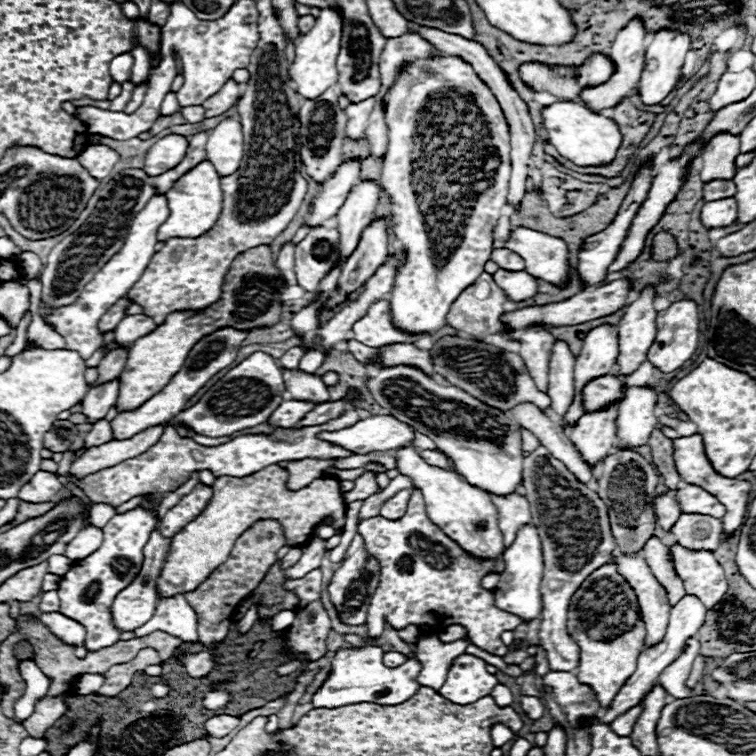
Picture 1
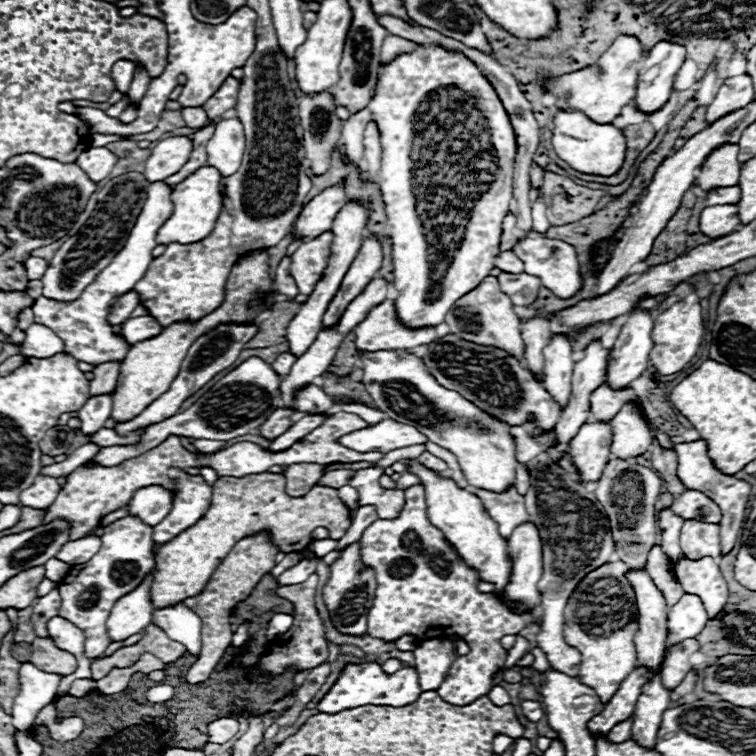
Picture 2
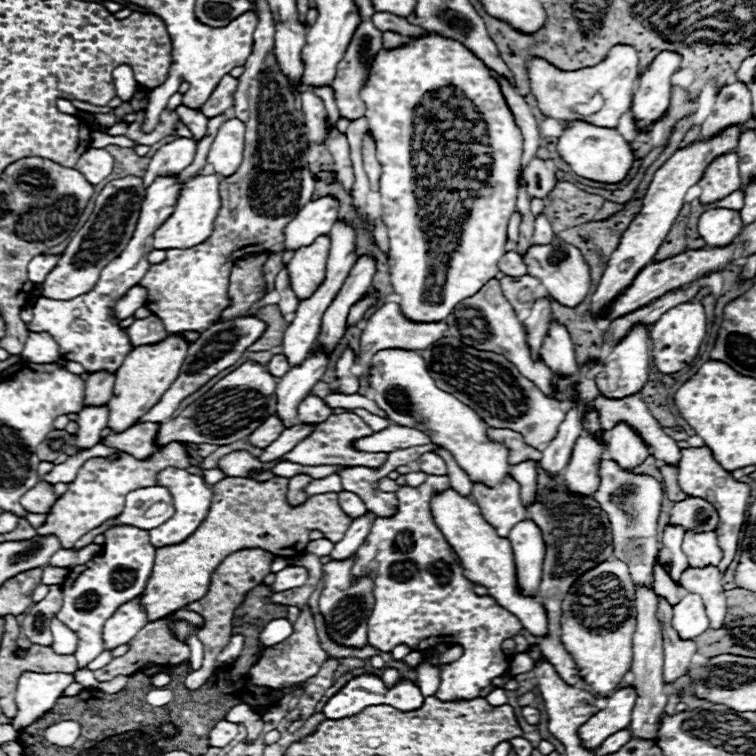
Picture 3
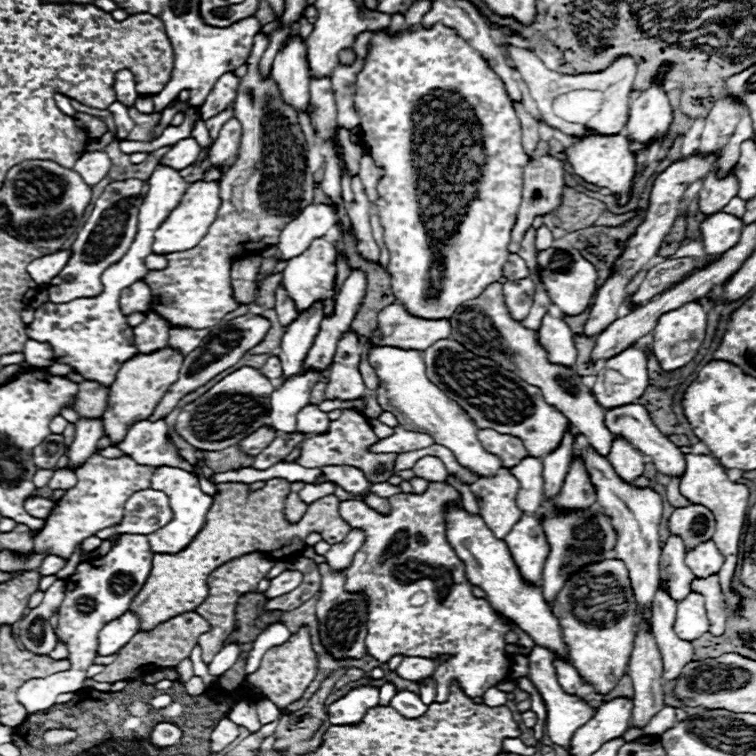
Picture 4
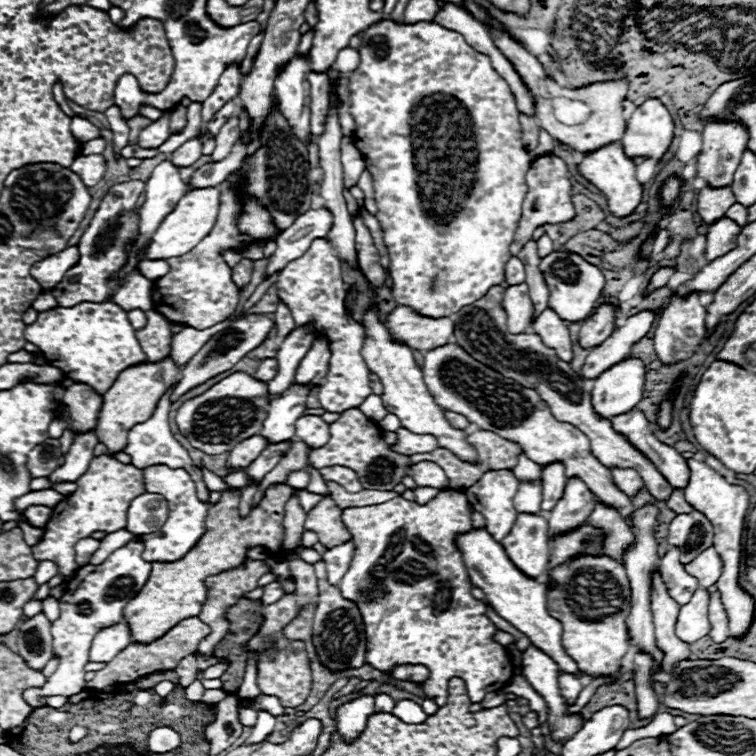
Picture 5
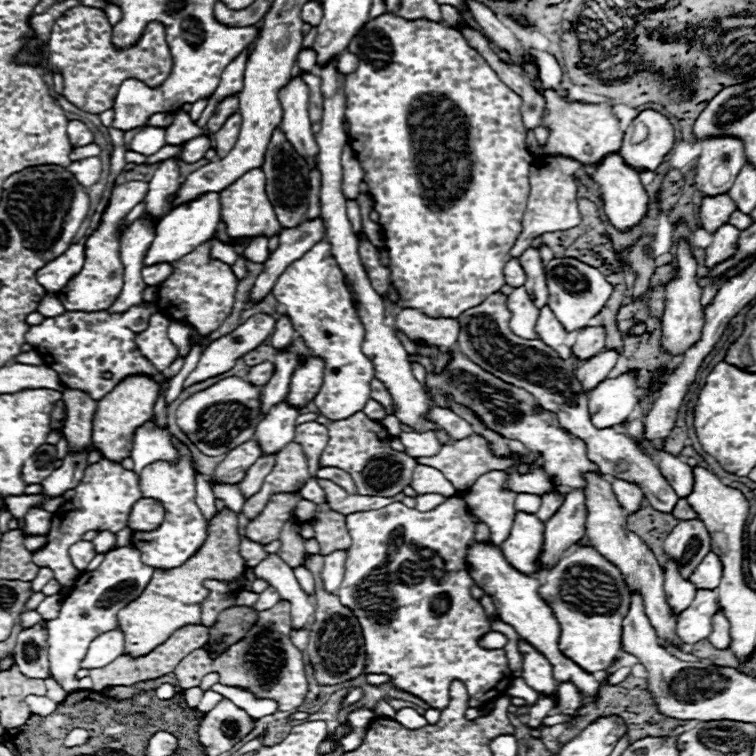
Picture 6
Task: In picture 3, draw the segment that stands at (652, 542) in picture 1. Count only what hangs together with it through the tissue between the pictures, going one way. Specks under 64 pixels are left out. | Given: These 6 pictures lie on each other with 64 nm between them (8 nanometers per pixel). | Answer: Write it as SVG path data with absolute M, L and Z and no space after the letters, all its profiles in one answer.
M656 560L656 564L654 564L654 590L656 590L658 596L666 598L672 606L686 594L682 588L678 588L678 586L672 582L668 570L666 570L658 560Z

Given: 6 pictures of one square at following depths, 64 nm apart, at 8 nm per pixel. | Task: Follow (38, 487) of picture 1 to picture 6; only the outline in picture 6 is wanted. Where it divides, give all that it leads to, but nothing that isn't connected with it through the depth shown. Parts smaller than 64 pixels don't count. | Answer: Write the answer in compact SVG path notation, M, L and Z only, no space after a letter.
M30 508L26 514L26 532L46 536L50 530L50 522L52 522L52 512L46 512L44 508Z

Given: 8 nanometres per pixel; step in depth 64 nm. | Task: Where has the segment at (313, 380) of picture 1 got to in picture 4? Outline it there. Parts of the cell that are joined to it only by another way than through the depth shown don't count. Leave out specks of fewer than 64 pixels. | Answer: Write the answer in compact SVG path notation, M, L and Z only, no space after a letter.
M306 404L300 410L300 416L296 420L296 430L304 434L314 434L314 432L326 432L330 420L328 412L322 412L316 404Z

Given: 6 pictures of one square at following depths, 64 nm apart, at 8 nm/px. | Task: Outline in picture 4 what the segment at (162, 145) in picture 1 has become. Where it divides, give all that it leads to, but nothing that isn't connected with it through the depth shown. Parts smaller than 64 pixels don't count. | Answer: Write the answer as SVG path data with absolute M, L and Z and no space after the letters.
M184 138L168 148L168 152L160 158L160 164L182 170L194 164L198 154L200 154L200 144L194 138Z

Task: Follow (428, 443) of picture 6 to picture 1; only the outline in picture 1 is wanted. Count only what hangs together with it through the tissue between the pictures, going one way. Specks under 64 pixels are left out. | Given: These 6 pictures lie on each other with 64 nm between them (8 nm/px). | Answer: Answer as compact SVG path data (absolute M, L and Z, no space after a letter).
M370 414L368 418L358 420L354 426L334 430L334 432L318 432L318 436L330 444L336 444L344 450L366 454L374 450L394 450L414 440L412 428L394 416L378 416Z

